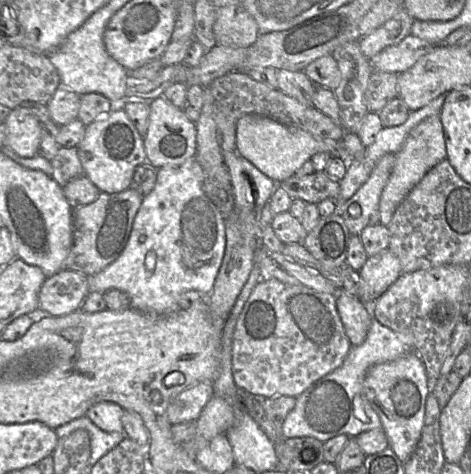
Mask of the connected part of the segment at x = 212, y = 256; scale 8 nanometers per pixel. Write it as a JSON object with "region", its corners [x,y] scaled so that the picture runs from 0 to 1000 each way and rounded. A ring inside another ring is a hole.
{"region":[[[414,333],[395,338],[378,352],[335,354],[329,392],[304,416],[268,519],[240,555],[210,576],[187,582],[191,616],[257,612],[276,627],[278,650],[331,665],[363,662],[382,654],[378,633],[391,616],[410,612],[442,624],[452,612],[476,544],[480,492],[471,449],[429,399],[433,378],[435,365]]]}

